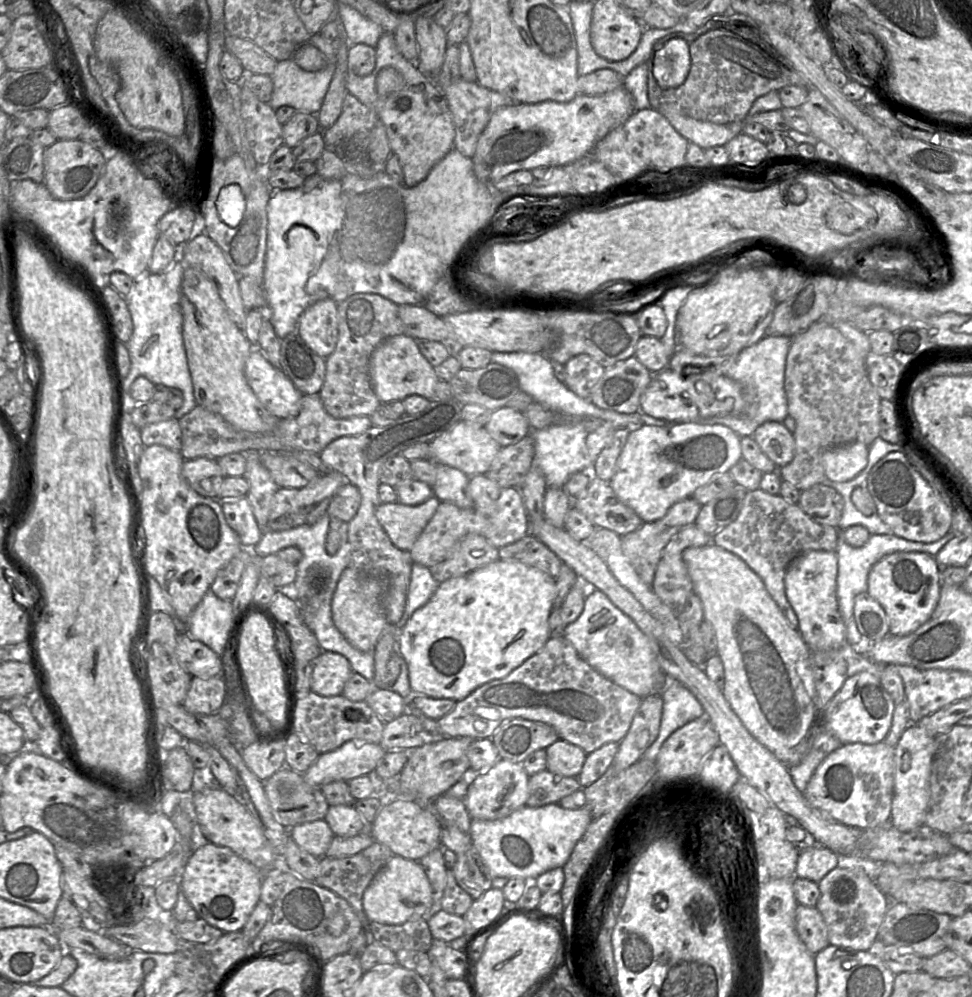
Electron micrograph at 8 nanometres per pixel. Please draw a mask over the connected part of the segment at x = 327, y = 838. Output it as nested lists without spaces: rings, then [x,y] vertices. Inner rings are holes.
[[[324,819],[298,824],[289,829],[289,835],[300,848],[318,858],[325,856],[335,836]]]

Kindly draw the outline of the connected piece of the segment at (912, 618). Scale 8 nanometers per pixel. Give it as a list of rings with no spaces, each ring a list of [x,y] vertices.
[[[894,552],[876,562],[868,574],[868,594],[884,609],[889,633],[906,636],[927,622],[940,597],[939,566],[935,557],[920,552]]]

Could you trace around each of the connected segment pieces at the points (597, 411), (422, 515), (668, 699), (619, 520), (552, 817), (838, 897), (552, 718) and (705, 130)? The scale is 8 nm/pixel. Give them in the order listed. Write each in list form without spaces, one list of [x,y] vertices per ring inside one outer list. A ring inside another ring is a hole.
[[[492,352],[491,362],[501,364],[513,370],[518,378],[520,390],[530,395],[534,402],[541,403],[549,407],[552,411],[563,412],[573,416],[600,418],[603,421],[610,421],[617,429],[633,429],[644,424],[665,424],[662,420],[646,415],[640,410],[632,414],[622,414],[613,410],[598,408],[590,400],[580,398],[555,377],[551,361],[542,354],[528,352]]]
[[[431,496],[418,505],[406,505],[399,501],[381,503],[376,517],[393,544],[409,551],[437,510],[440,500]]]
[[[670,680],[662,690],[663,700],[660,731],[656,740],[644,752],[642,759],[656,760],[666,739],[677,729],[699,717],[705,717],[705,711],[693,693],[677,680]]]
[[[594,476],[572,506],[597,528],[612,530],[620,536],[637,530],[644,523],[633,509],[619,500],[609,482]]]
[[[587,801],[585,806],[576,810],[565,809],[559,803],[551,803],[540,807],[525,805],[507,817],[498,820],[472,818],[469,835],[472,839],[473,848],[493,878],[523,878],[526,881],[534,881],[542,873],[565,865],[589,823],[590,811]]]
[[[837,866],[828,872],[818,883],[820,896],[816,908],[827,926],[829,944],[868,951],[878,938],[878,930],[890,906],[890,899],[877,887],[863,868],[843,868]]]
[[[560,636],[549,638],[537,653],[504,678],[487,682],[457,701],[452,711],[438,719],[437,723],[442,736],[484,739],[491,738],[504,720],[523,718],[552,726],[559,739],[591,753],[606,743],[619,743],[626,736],[642,699],[597,672],[565,637]]]
[[[666,114],[664,116],[689,143],[694,143],[703,150],[715,146],[725,146],[738,134],[743,133],[743,123],[716,124],[681,114]]]

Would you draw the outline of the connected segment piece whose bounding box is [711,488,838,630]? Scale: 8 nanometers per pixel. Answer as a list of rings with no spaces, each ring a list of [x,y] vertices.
[[[762,489],[748,491],[738,517],[712,536],[712,543],[740,557],[761,578],[772,599],[776,602],[789,624],[798,630],[798,618],[789,603],[784,587],[786,570],[798,555],[810,550],[836,551],[838,528],[814,522],[798,504],[787,501],[780,494],[772,495]]]

